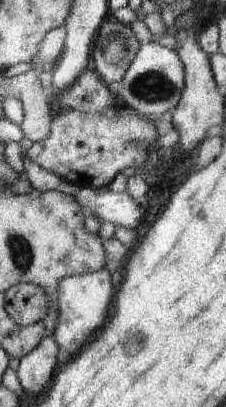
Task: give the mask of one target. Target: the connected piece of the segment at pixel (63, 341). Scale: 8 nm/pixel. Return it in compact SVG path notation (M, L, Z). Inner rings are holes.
M106 268L94 273L85 273L65 277L58 284L58 316L53 338L57 341L61 352L69 354L71 358L87 344L89 336L103 326L107 320L107 310L113 302L113 286L111 276Z

